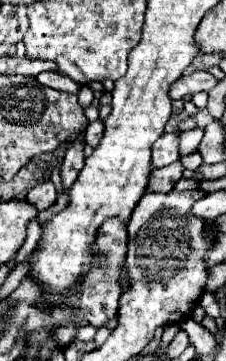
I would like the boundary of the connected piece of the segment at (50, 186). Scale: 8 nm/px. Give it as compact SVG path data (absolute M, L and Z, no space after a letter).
M45 180L41 184L37 184L29 194L27 194L27 202L33 204L37 210L45 210L49 208L53 202L57 200L57 188L51 180Z

